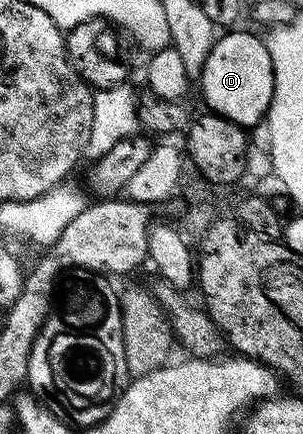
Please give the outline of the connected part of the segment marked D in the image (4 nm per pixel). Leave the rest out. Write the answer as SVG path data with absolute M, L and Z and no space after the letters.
M236 28L219 35L203 64L198 85L208 104L207 109L215 114L251 128L267 117L273 100L273 60L270 58L267 41L260 35Z

